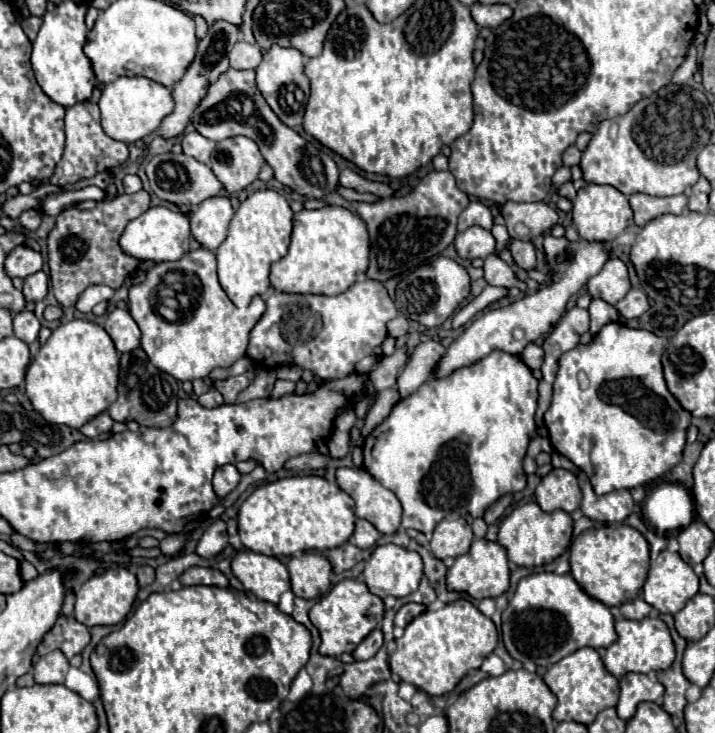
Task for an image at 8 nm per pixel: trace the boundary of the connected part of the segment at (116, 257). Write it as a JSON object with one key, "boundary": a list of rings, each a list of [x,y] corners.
{"boundary":[[[118,194],[114,200],[106,202],[98,202],[96,208],[92,210],[80,210],[76,206],[72,208],[64,208],[58,218],[56,218],[56,226],[52,228],[50,236],[48,236],[48,258],[50,258],[50,280],[52,280],[52,288],[54,288],[54,296],[62,306],[74,306],[76,298],[94,284],[104,284],[110,286],[114,290],[118,290],[124,280],[136,270],[136,266],[140,264],[136,258],[126,256],[120,246],[118,246],[118,238],[122,234],[122,230],[126,228],[126,224],[134,218],[138,218],[140,214],[144,214],[150,208],[150,196],[148,194]]]}

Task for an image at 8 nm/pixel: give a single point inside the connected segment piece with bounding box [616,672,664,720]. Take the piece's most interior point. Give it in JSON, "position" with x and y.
{"position":[634,688]}

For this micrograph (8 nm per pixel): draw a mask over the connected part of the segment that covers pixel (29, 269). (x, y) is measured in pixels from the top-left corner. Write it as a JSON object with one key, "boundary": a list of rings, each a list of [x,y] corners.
{"boundary":[[[16,246],[6,262],[4,262],[4,268],[8,272],[10,278],[14,276],[20,276],[20,278],[26,278],[30,274],[36,274],[44,268],[44,260],[42,260],[42,254],[28,248],[28,246]]]}

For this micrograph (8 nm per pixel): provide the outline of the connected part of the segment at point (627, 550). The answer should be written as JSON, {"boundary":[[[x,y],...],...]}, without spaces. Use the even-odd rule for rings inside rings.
{"boundary":[[[606,524],[596,534],[574,538],[570,546],[570,572],[580,588],[606,606],[620,606],[634,600],[644,586],[648,574],[648,542],[628,524]]]}

